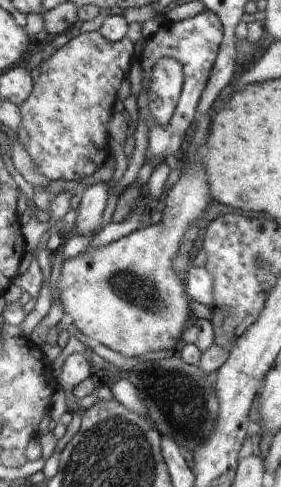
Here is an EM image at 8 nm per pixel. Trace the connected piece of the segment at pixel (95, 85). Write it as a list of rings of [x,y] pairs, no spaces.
[[[100,31],[85,32],[76,35],[69,40],[64,46],[55,50],[55,52],[48,58],[41,61],[40,74],[36,81],[33,82],[33,92],[21,104],[21,125],[17,128],[18,139],[24,145],[26,152],[32,157],[38,174],[45,176],[49,181],[51,180],[84,180],[88,176],[92,176],[100,166],[104,166],[104,162],[108,160],[108,130],[106,124],[112,116],[112,108],[116,106],[116,92],[118,86],[122,84],[122,80],[126,79],[126,74],[130,70],[130,62],[132,62],[132,54],[134,54],[134,45],[128,36],[121,38],[119,41],[109,41],[100,34]]]

